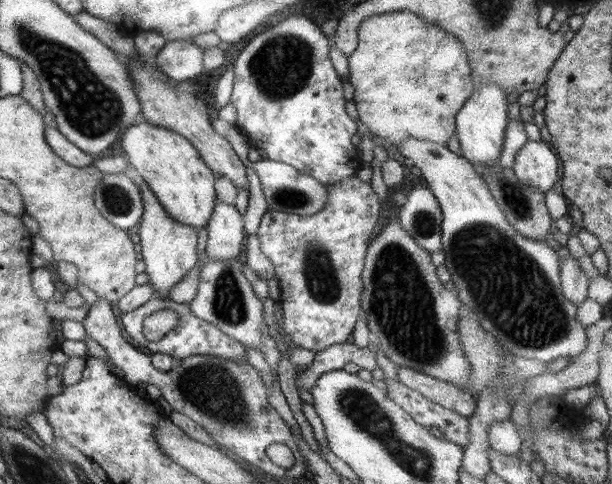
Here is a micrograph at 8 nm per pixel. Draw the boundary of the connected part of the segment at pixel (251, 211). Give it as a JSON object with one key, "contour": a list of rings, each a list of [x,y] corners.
{"contour":[[[246,168],[246,177],[249,182],[249,188],[247,190],[248,201],[246,211],[242,215],[243,231],[246,236],[250,236],[250,234],[256,235],[260,220],[268,211],[265,198],[261,192],[259,179],[256,176],[254,169]]]}

